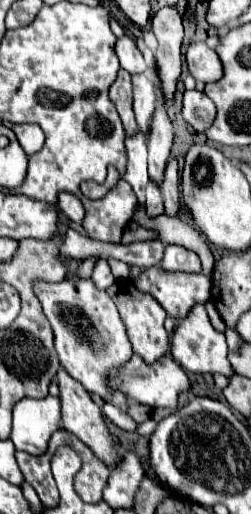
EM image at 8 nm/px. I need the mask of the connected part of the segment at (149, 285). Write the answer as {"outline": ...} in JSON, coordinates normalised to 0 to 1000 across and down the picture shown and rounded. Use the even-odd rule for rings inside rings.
{"outline":[[[586,521],[538,545],[546,564],[602,572],[681,619],[737,619],[777,588],[841,580],[841,541],[809,533],[665,529],[649,521]]]}

